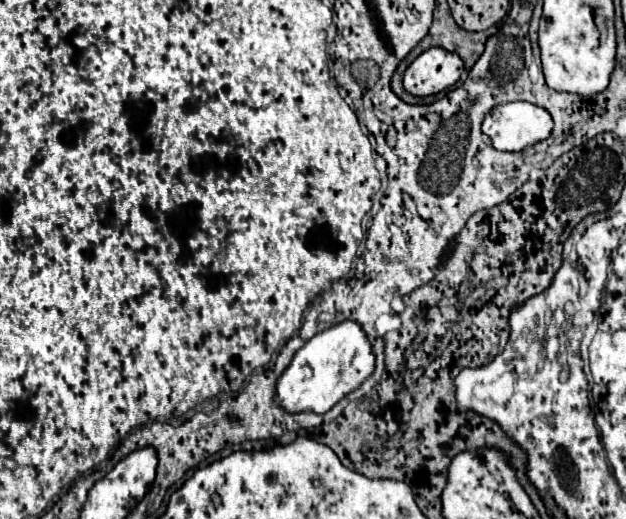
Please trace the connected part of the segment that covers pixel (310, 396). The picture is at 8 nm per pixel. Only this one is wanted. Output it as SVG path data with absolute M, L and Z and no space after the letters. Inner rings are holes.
M342 321L314 335L302 349L296 351L290 367L278 379L278 399L290 413L314 411L326 413L342 397L356 391L376 367L376 355L368 335L356 321Z

